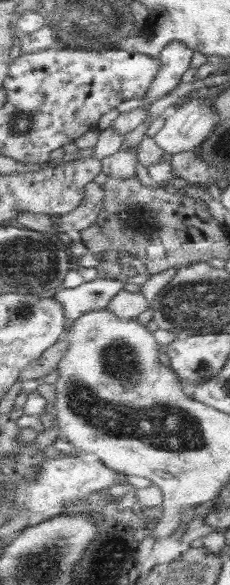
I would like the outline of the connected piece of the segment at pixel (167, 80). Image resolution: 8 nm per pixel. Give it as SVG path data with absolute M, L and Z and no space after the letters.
M181 41L168 43L157 56L161 61L161 66L159 66L155 81L151 82L151 90L144 96L145 104L140 105L148 109L156 101L164 98L167 93L171 93L181 83L183 75L187 73L193 55L195 55L195 50Z

